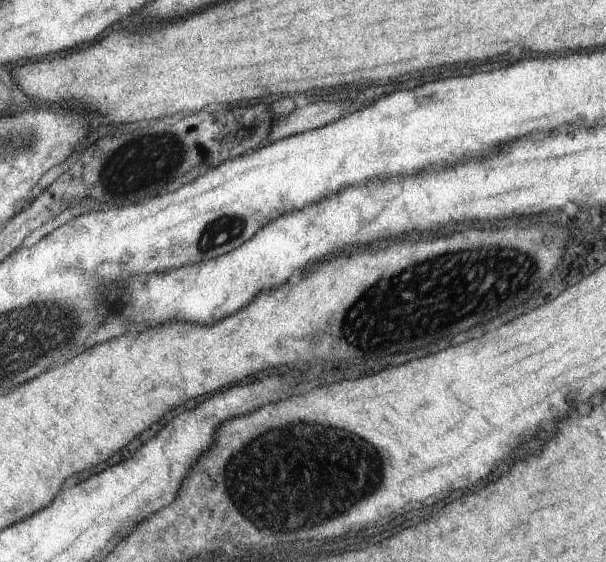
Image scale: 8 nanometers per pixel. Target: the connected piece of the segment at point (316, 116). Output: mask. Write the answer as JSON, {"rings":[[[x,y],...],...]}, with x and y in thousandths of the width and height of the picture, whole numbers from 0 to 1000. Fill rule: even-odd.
{"rings":[[[518,181],[485,192],[475,206],[459,210],[444,237],[444,254],[474,242],[528,228],[554,217],[569,205],[578,181]]]}

